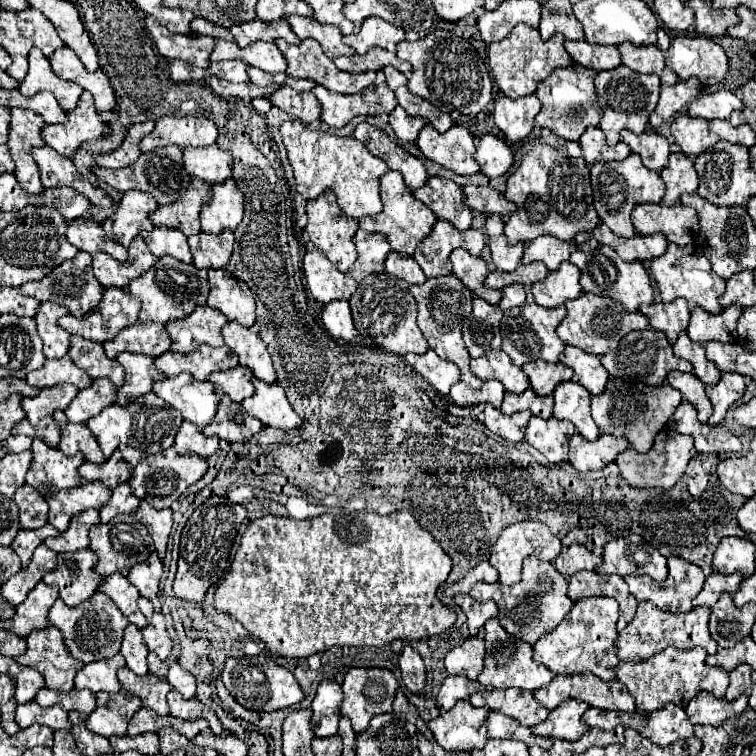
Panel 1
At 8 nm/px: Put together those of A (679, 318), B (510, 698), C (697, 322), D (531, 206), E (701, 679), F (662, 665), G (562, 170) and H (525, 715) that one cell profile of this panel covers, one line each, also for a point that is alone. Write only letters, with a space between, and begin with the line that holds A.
A
B H
C
D G
E F

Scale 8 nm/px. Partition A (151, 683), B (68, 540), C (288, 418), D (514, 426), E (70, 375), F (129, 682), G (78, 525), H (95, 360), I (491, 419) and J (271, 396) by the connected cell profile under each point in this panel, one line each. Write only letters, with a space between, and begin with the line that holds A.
A F
B G
C J
D I
E
H

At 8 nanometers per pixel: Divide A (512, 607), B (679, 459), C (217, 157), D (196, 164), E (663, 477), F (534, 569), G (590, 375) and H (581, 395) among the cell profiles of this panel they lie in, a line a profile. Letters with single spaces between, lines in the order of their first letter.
A F
B E
C D
G
H

